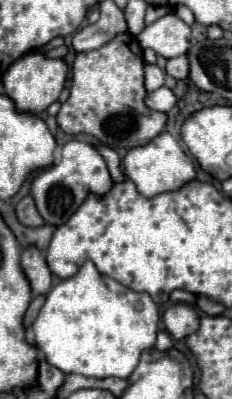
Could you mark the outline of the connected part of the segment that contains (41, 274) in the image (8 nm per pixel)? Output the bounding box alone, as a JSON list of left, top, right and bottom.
[21,247,53,295]

